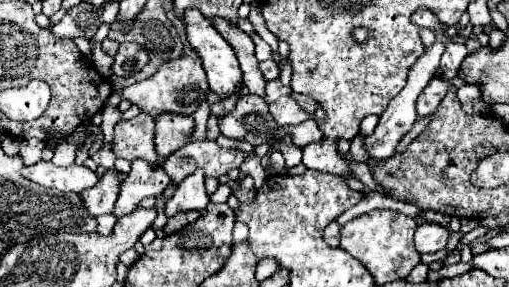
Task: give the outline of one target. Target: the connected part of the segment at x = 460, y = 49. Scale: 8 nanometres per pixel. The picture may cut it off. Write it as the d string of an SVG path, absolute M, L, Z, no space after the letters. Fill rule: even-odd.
M440 22L444 28L444 36L447 38L446 52L442 54L442 60L440 60L440 76L442 80L452 80L456 74L458 74L458 68L462 64L462 60L468 56L468 50L464 44L458 44L458 42L452 42L450 35L447 33L449 27Z

